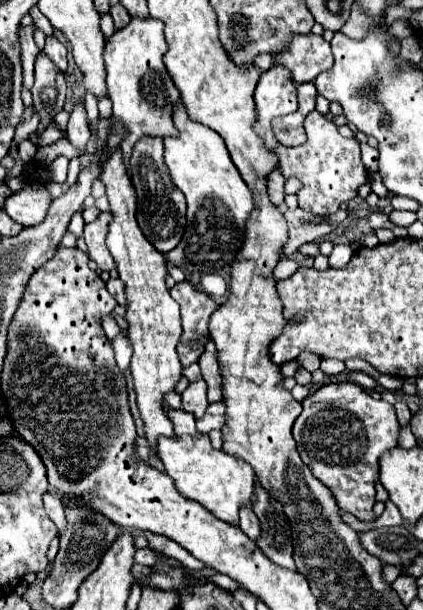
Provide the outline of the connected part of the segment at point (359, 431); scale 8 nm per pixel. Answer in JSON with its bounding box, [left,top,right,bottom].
[293,384,401,522]

